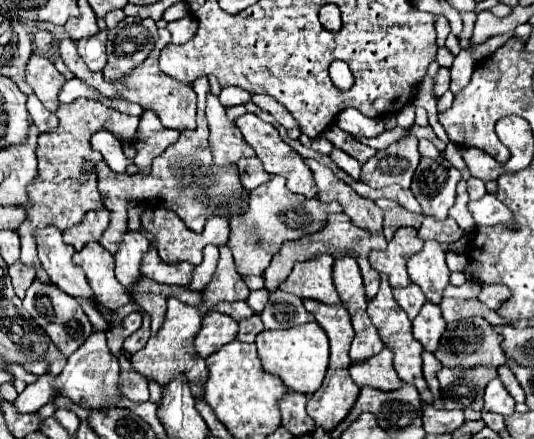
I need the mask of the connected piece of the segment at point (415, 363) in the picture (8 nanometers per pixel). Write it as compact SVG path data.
M382 278L378 294L376 294L372 300L368 300L368 314L370 314L370 318L372 318L372 324L378 328L380 336L382 336L382 342L384 342L388 348L392 348L392 352L394 352L394 368L396 368L400 380L414 384L414 386L418 388L422 400L424 400L426 404L430 404L430 402L432 402L432 394L430 394L428 386L426 386L426 382L424 382L424 376L422 376L422 358L420 358L420 354L422 354L422 344L420 344L418 340L414 340L414 336L412 336L412 324L410 324L408 316L404 314L404 310L400 310L400 304L394 300L394 296L392 296L392 286L388 284L386 278Z

